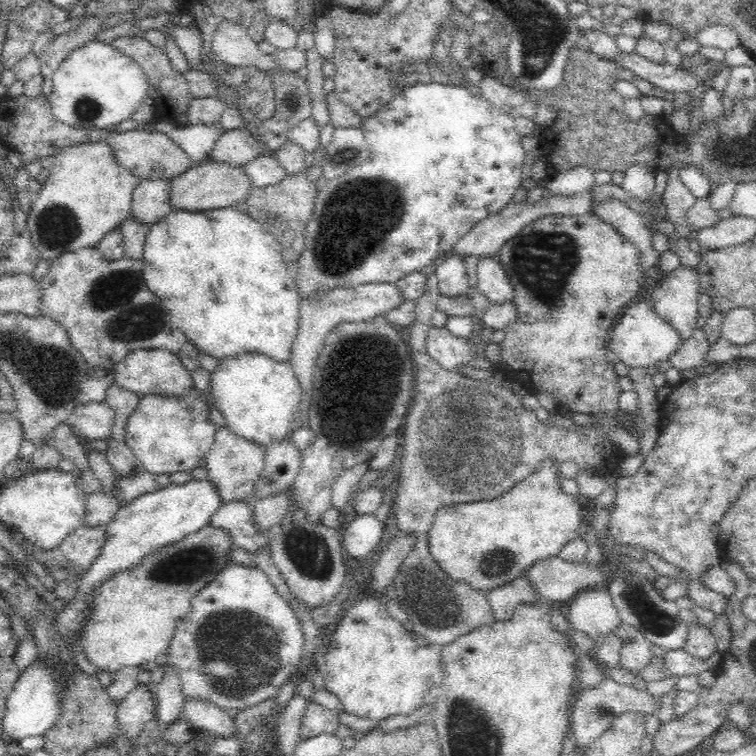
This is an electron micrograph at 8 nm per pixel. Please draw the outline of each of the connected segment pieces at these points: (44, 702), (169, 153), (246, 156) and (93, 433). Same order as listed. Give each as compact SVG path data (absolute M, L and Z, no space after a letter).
M35 662L18 678L14 692L10 694L2 722L2 733L10 746L19 746L26 738L41 737L61 719L59 713L62 699L62 686L55 666L47 662Z
M137 128L124 132L111 132L104 138L104 143L112 149L114 159L122 169L128 169L132 175L144 179L145 177L166 176L170 179L181 176L192 168L188 155L176 145L170 137L158 131Z
M252 127L222 131L214 143L210 160L245 165L258 158L262 149Z
M85 402L72 410L66 423L83 441L110 438L114 411L105 402Z

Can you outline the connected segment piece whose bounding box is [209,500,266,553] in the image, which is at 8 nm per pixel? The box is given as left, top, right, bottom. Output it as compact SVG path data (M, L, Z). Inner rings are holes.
M248 501L225 502L210 519L209 525L230 535L232 548L243 548L249 553L266 548L266 533L254 527L252 507Z

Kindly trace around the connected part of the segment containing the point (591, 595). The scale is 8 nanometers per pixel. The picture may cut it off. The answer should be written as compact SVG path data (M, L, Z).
M604 587L588 589L576 594L570 602L568 622L572 630L580 630L590 638L612 633L621 623L612 597Z

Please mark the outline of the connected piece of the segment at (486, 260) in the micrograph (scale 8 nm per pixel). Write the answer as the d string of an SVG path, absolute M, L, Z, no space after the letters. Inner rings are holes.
M500 254L479 258L473 283L478 286L480 294L490 300L490 304L508 302L514 298L514 287L504 265L500 263Z

